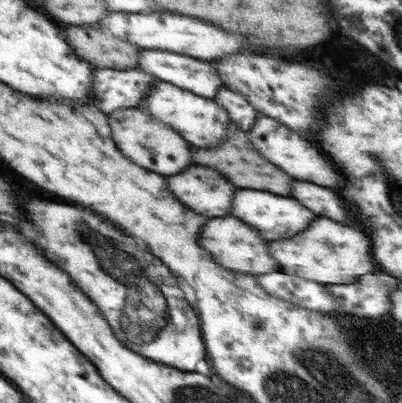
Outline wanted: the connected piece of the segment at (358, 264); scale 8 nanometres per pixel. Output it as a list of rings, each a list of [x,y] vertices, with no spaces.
[[[328,218],[314,220],[308,232],[302,232],[292,240],[272,242],[270,250],[272,248],[272,255],[282,264],[284,274],[296,274],[320,284],[352,284],[358,276],[372,274],[376,270],[370,238],[356,228],[332,222]]]

